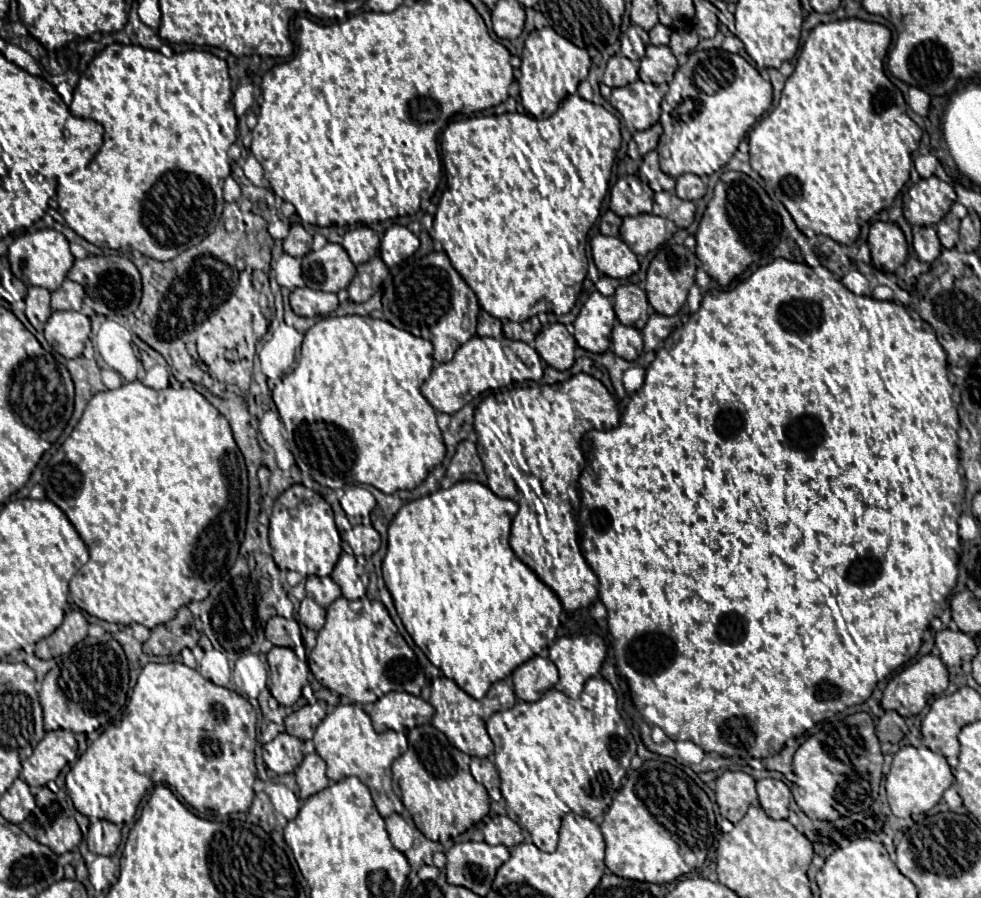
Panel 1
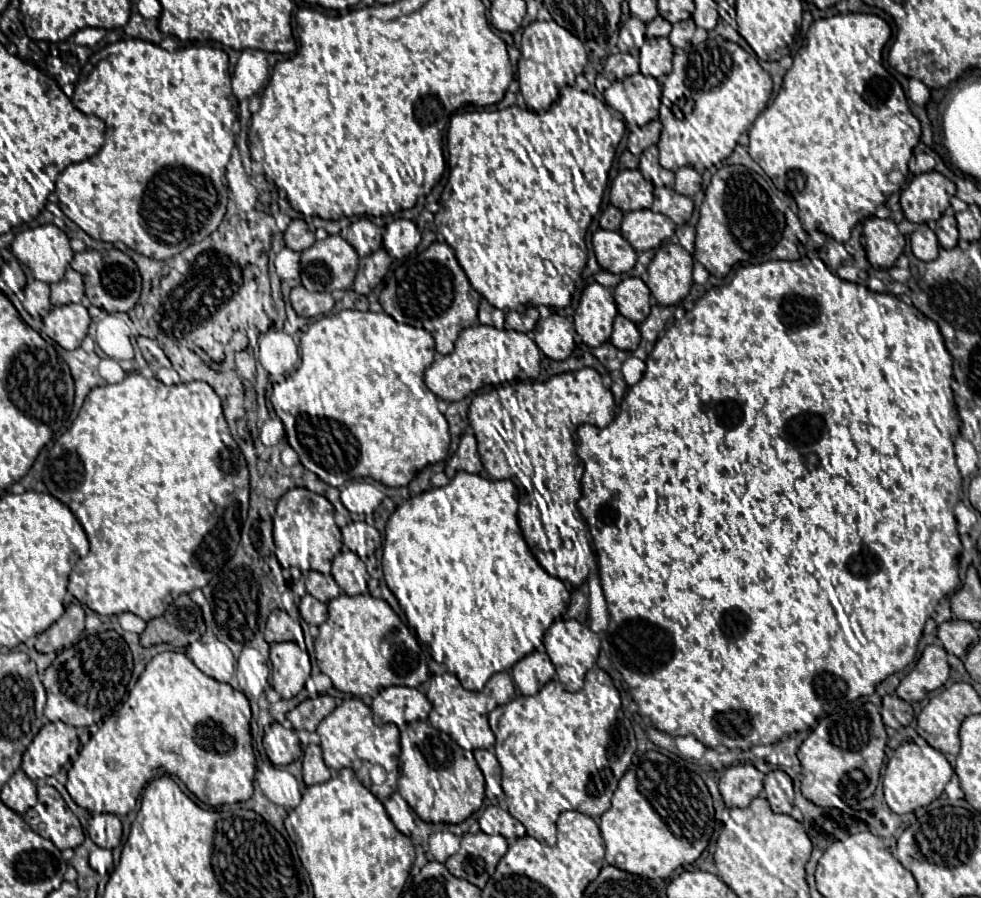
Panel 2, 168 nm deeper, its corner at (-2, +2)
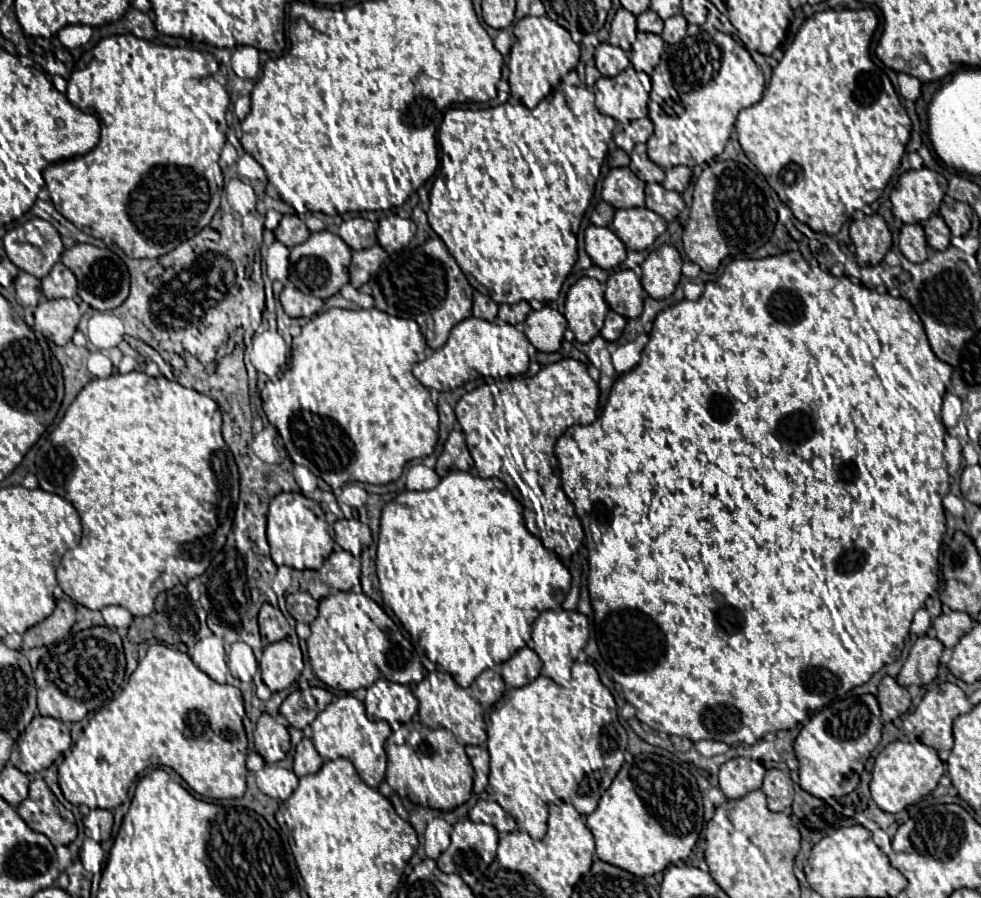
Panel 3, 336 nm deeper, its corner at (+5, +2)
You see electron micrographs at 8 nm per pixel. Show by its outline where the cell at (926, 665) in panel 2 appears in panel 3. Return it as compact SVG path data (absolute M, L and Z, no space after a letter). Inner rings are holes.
M919 636L909 650L909 656L897 676L897 682L901 686L911 686L911 684L923 686L935 680L941 652L943 652L943 644L937 638Z

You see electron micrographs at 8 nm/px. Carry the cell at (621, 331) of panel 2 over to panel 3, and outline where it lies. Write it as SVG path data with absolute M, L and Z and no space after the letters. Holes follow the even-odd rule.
M613 310L607 312L607 318L605 318L605 324L603 324L603 330L601 330L601 336L609 342L613 340L619 340L619 336L623 334L623 328L625 328L625 318Z

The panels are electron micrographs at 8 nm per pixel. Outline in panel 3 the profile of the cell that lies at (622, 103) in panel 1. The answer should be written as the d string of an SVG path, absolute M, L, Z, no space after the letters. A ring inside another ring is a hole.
M629 66L617 76L599 78L595 82L595 96L597 110L605 116L615 118L621 124L629 124L637 118L647 116L649 94L639 82L633 66Z

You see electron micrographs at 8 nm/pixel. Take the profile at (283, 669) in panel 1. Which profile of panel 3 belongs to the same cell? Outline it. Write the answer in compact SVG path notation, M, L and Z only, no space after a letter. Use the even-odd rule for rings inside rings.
M287 640L273 642L265 646L259 666L261 678L269 686L269 690L279 692L299 678L304 669L303 654L299 646L293 646Z

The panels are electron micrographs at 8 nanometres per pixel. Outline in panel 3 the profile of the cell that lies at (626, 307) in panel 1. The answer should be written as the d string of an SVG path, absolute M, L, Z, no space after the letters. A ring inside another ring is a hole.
M619 270L605 282L607 304L625 318L637 318L643 312L645 290L633 270Z

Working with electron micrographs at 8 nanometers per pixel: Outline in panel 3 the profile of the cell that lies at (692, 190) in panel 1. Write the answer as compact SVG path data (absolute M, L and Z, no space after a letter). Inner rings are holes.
M673 166L669 170L665 170L665 180L663 180L663 186L667 190L675 190L675 192L683 192L687 188L691 180L691 170L687 166Z

